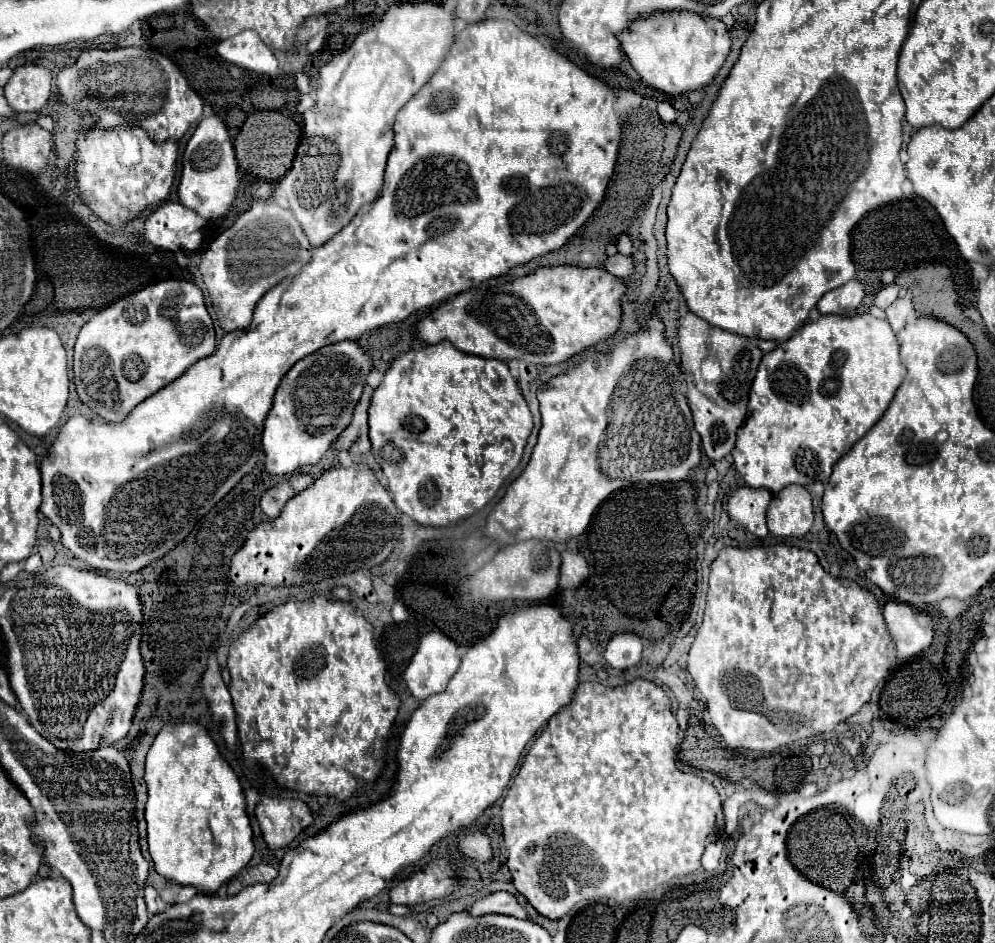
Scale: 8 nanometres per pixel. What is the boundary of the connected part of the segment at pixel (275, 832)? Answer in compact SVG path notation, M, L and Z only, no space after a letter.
M261 794L261 802L255 810L255 818L263 832L269 850L279 850L289 846L305 828L313 824L311 810L301 800L269 798Z

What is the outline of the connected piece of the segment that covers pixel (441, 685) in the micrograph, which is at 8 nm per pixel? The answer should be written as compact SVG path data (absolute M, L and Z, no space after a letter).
M429 632L421 638L403 680L411 694L423 702L435 692L443 692L461 664L457 646L441 632Z

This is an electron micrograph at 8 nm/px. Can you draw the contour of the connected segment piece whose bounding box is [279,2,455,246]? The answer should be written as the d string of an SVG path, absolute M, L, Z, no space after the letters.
M395 2L389 6L383 20L371 30L361 32L349 50L339 52L317 76L319 102L303 114L305 140L311 140L311 156L295 156L295 168L291 168L279 182L279 188L287 194L291 212L303 226L309 242L321 246L343 230L357 210L373 202L381 190L387 156L393 146L393 122L401 106L405 106L451 50L455 38L453 10L443 10L433 2Z

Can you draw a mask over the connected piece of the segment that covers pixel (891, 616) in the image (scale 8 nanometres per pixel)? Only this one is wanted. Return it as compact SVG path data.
M895 600L883 606L883 614L897 646L898 661L912 660L932 644L933 622L927 614Z

